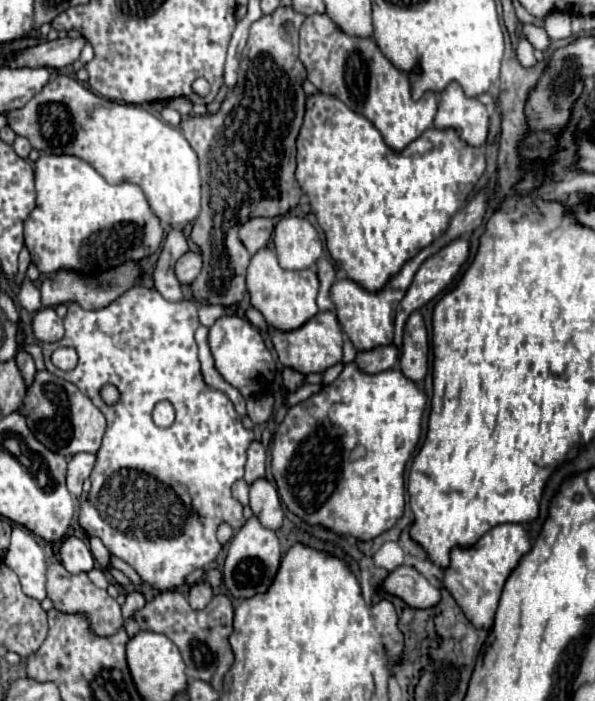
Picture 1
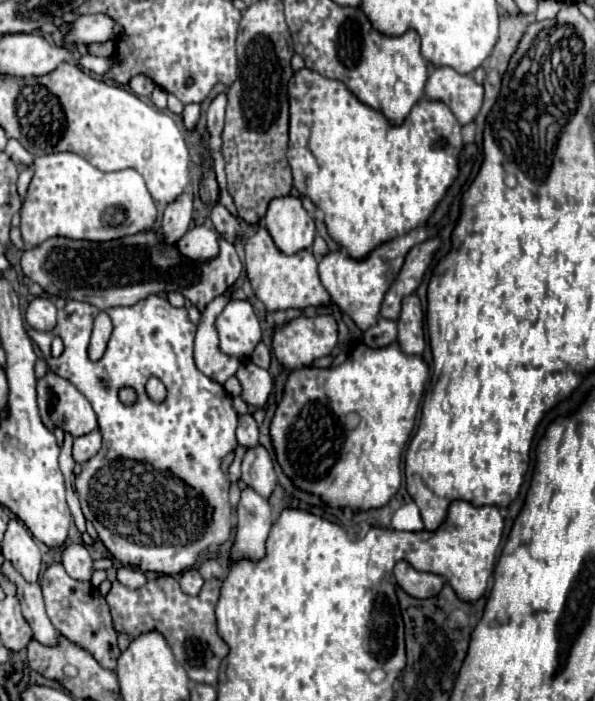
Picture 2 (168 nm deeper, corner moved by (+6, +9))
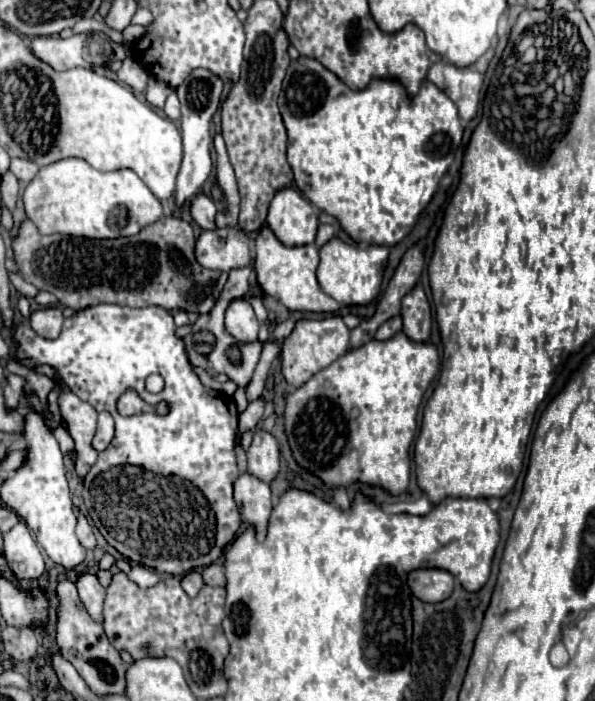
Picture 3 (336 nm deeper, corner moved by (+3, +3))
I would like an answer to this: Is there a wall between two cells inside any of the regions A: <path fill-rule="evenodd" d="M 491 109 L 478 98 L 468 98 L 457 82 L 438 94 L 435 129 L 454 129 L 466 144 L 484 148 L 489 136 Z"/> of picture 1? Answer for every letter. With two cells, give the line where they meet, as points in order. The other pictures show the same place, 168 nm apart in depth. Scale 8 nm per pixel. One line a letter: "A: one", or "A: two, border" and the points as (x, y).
A: one

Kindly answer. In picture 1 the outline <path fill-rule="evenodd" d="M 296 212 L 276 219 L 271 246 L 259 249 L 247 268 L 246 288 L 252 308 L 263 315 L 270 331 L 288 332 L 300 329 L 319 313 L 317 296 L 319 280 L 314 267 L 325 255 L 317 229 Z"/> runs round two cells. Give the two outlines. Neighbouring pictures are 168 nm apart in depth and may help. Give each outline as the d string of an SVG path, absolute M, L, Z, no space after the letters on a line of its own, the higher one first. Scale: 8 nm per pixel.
M296 212L288 213L276 219L271 247L274 248L278 264L286 270L304 270L313 268L325 247L317 229Z
M271 246L259 249L252 256L247 268L246 288L252 308L263 315L270 331L288 332L300 329L319 313L317 296L319 280L316 268L286 270L278 264L277 255Z

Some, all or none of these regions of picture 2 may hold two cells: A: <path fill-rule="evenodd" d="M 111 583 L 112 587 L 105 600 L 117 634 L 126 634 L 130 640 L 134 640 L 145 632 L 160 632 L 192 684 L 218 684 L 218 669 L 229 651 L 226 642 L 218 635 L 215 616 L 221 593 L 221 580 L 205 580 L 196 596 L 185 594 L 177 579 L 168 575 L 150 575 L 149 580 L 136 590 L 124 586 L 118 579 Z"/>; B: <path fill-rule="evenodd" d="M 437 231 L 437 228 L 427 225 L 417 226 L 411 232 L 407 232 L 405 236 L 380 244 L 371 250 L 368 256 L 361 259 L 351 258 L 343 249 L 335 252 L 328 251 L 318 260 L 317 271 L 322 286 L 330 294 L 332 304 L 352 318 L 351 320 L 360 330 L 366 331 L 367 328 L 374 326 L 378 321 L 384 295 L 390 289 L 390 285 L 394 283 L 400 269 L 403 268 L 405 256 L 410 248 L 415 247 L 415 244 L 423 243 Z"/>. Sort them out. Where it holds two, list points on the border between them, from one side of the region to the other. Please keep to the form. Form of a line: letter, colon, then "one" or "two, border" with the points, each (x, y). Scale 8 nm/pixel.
A: one
B: one

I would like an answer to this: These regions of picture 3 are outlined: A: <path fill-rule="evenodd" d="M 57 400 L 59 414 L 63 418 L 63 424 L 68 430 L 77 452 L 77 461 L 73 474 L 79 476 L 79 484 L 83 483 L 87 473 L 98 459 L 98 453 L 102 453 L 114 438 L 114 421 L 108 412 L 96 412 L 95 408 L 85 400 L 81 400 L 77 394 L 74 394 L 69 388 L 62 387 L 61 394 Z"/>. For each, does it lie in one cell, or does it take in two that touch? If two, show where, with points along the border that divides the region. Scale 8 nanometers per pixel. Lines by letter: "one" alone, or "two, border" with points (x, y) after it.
A: two, border (98, 413), (96, 427), (90, 442), (91, 447), (97, 453)

